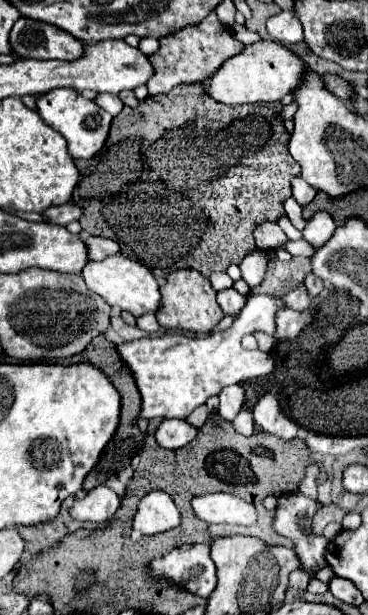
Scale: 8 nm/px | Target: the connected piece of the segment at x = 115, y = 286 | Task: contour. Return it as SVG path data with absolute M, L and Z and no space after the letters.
M120 253L110 255L102 261L88 261L86 267L82 269L82 279L86 281L88 289L98 293L110 307L130 311L134 317L140 317L142 313L148 313L148 311L156 311L160 305L160 291L158 291L158 283L152 277L152 273L140 263Z

